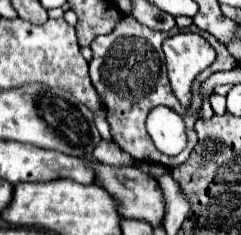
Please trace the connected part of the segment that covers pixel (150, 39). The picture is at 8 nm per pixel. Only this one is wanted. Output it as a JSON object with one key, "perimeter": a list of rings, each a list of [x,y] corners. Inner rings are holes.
{"perimeter":[[[122,17],[122,21],[114,27],[114,31],[110,35],[96,37],[96,41],[90,45],[94,51],[94,57],[90,61],[90,77],[92,77],[92,85],[96,87],[98,95],[102,97],[102,101],[108,109],[108,123],[112,129],[114,143],[118,143],[120,149],[126,151],[128,155],[132,155],[136,161],[164,165],[166,169],[174,169],[180,163],[184,163],[198,142],[195,130],[187,129],[188,145],[186,145],[186,149],[176,157],[168,157],[154,147],[152,137],[146,131],[146,117],[148,117],[150,109],[154,109],[158,105],[170,107],[178,115],[188,113],[176,101],[176,95],[170,89],[170,81],[166,75],[166,63],[164,63],[164,51],[162,51],[162,41],[166,37],[176,35],[178,31],[180,31],[178,27],[170,29],[170,31],[154,31],[146,25],[140,25],[134,17]],[[116,67],[118,67],[118,87],[116,87],[116,83],[112,83],[108,79],[110,69],[114,69],[114,75],[116,75]],[[106,69],[108,69],[108,75],[106,75]]]}

